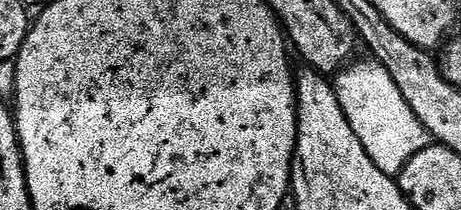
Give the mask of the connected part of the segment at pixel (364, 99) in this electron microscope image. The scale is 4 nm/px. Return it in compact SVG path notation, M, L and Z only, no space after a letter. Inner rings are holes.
M371 59L357 60L340 70L334 77L334 88L338 95L338 107L342 107L342 115L346 115L346 123L354 135L358 135L358 143L362 143L366 155L374 159L374 167L388 177L399 178L400 172L430 143L426 127L410 111L410 103L402 99L402 91L390 79L386 67Z

